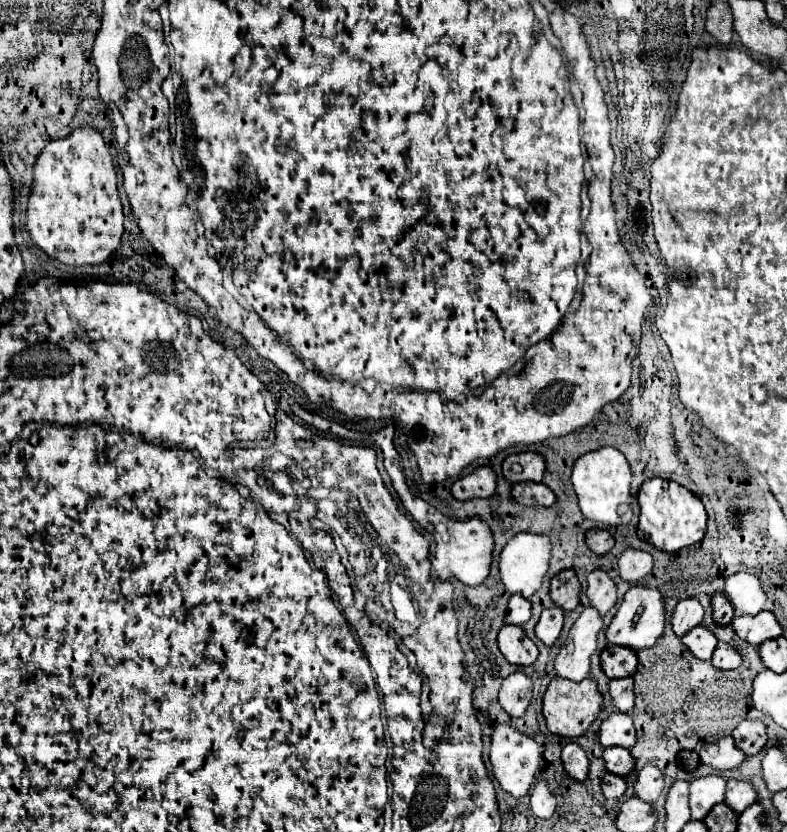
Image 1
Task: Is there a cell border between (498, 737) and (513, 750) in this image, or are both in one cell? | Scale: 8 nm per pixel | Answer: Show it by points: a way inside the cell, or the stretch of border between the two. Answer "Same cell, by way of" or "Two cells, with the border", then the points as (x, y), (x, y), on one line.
Same cell, by way of (505, 745)

